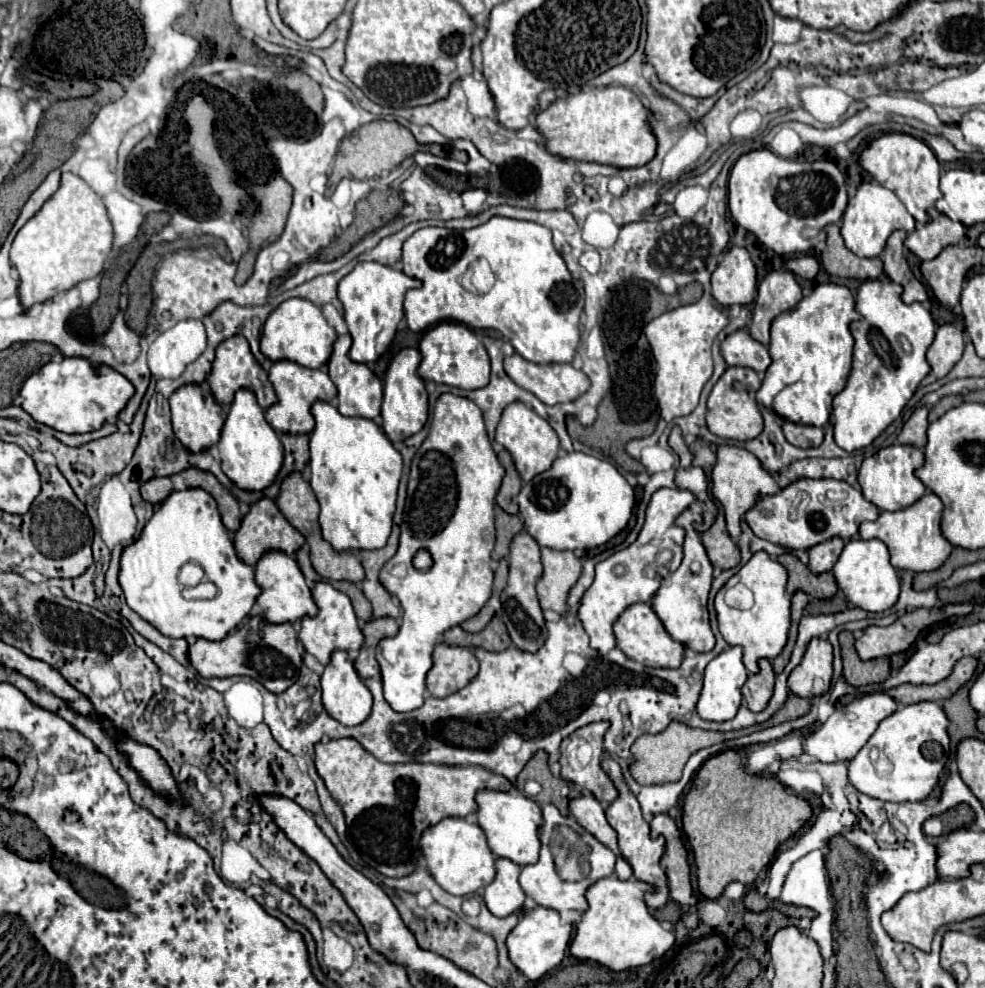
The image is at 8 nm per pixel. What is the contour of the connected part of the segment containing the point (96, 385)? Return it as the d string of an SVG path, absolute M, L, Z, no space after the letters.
M82 357L46 363L40 371L30 375L20 389L20 397L24 399L22 409L36 421L64 433L88 433L100 429L106 421L118 417L132 393L134 385L116 369L108 365L94 367Z

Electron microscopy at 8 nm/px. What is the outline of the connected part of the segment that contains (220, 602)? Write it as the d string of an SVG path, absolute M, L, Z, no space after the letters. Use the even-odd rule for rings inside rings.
M204 489L174 491L156 507L140 537L122 551L118 581L124 589L126 603L172 639L220 641L244 621L260 595L260 587L254 583L254 569L236 557L216 501ZM184 563L196 563L204 569L206 577L218 587L214 599L188 601L182 597L176 573Z

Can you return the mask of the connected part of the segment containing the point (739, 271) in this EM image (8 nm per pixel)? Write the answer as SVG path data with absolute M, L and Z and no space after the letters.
M732 247L712 273L712 295L722 307L748 305L756 295L756 267L744 247Z

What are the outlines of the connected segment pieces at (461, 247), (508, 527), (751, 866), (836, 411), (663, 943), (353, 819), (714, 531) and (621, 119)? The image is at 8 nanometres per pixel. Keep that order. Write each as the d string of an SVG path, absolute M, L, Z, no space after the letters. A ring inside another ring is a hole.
M492 217L488 223L466 231L444 227L424 227L416 231L408 241L404 241L400 257L402 271L408 277L422 281L422 291L408 291L404 299L404 319L408 327L412 331L424 331L442 321L456 321L472 329L496 329L526 361L570 363L580 341L578 321L584 307L584 289L574 289L572 275L560 253L554 249L550 235L550 229L544 225L510 217Z
M496 505L496 547L492 559L498 563L500 559L508 557L508 545L516 533L522 531L522 521L518 515L508 515Z
M726 749L710 757L698 769L692 789L684 799L684 817L682 817L684 831L694 849L700 893L708 899L718 897L730 881L740 881L744 885L754 883L758 873L774 859L774 853L780 847L780 843L794 837L812 819L810 803L804 797L790 793L788 787L778 779L778 775L766 775L766 773L752 775L744 769L742 761L744 761L742 749Z
M888 279L864 281L856 295L856 311L862 319L850 323L850 333L856 341L852 371L844 389L834 397L832 409L834 441L848 453L868 447L894 419L898 419L920 381L930 373L926 349L934 341L936 323L922 303L904 305L900 295L902 285ZM900 337L908 339L910 351L902 349Z
M616 875L604 877L586 891L588 911L584 911L582 921L576 927L576 937L572 939L570 953L578 959L596 961L610 971L626 971L642 967L660 959L676 943L672 931L662 929L662 925L652 917L644 901L646 892L654 888L648 883L628 879L622 881Z
M330 739L326 743L318 743L314 763L328 791L344 811L348 839L370 867L388 877L406 877L408 873L416 871L418 861L422 859L420 837L430 825L436 825L444 817L466 817L470 813L476 813L476 793L482 789L500 791L502 787L514 787L508 779L478 765L452 767L432 763L382 763L374 755L370 755L356 739Z
M718 515L714 525L702 533L702 543L708 551L708 557L714 567L720 569L732 569L740 563L740 549L738 545L728 537L724 515Z
M610 85L594 91L580 91L576 95L556 99L546 111L536 117L538 131L546 137L546 149L554 155L562 155L572 161L594 161L614 167L642 167L656 155L656 137L650 127L650 111L642 105L640 95L620 85Z

